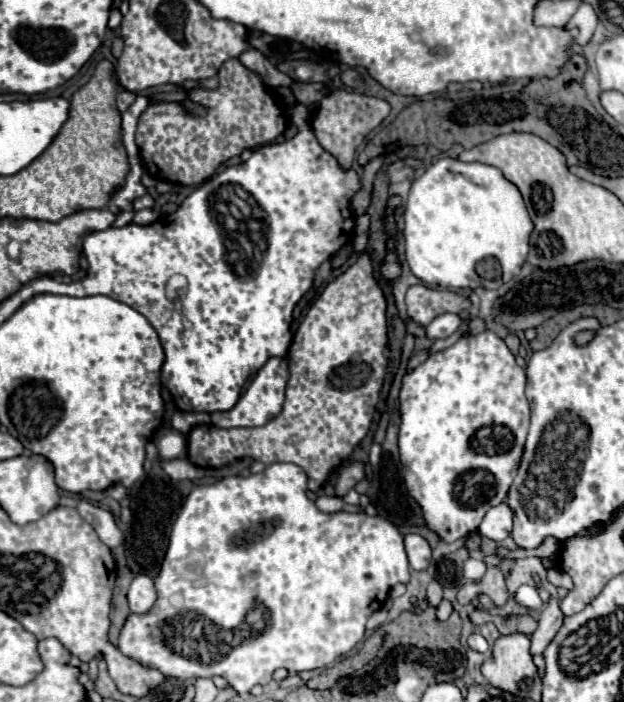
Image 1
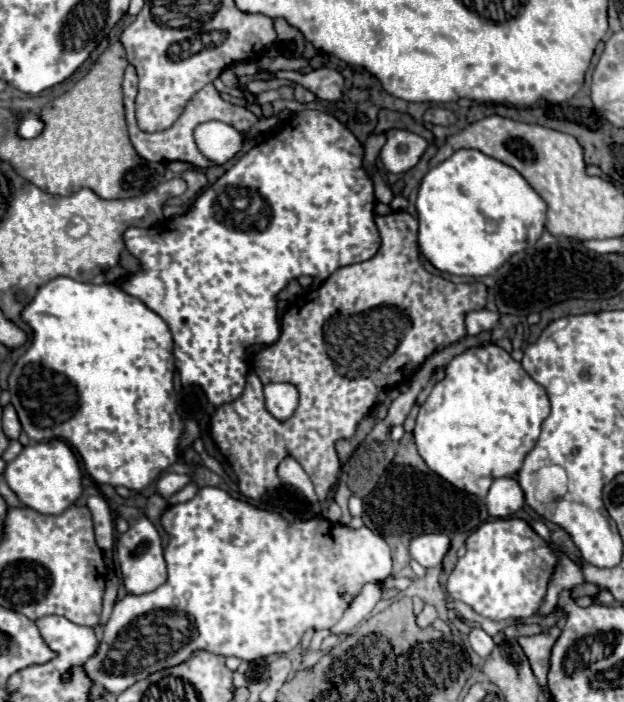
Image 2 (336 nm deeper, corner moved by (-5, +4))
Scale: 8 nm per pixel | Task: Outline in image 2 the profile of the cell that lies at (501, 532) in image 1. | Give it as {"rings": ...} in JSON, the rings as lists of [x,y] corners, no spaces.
{"rings":[[[500,478],[492,482],[486,496],[486,508],[492,518],[510,518],[522,506],[524,494],[514,478]]]}

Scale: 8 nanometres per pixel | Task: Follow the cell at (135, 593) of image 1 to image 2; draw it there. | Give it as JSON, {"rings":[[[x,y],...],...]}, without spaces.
{"rings":[[[144,516],[136,518],[130,524],[128,532],[118,538],[118,560],[120,560],[120,570],[122,570],[122,578],[128,594],[134,594],[134,596],[148,594],[166,582],[166,562],[162,556],[162,540],[154,524]]]}

